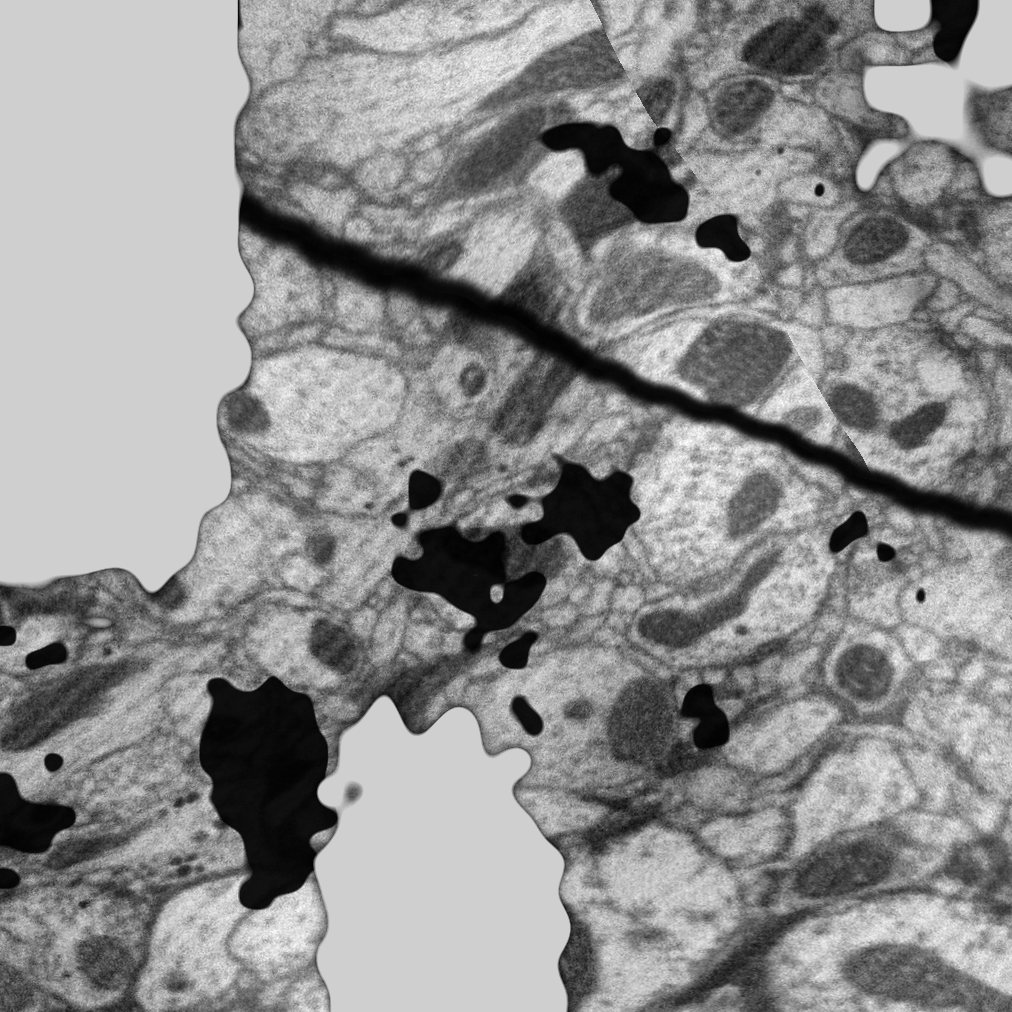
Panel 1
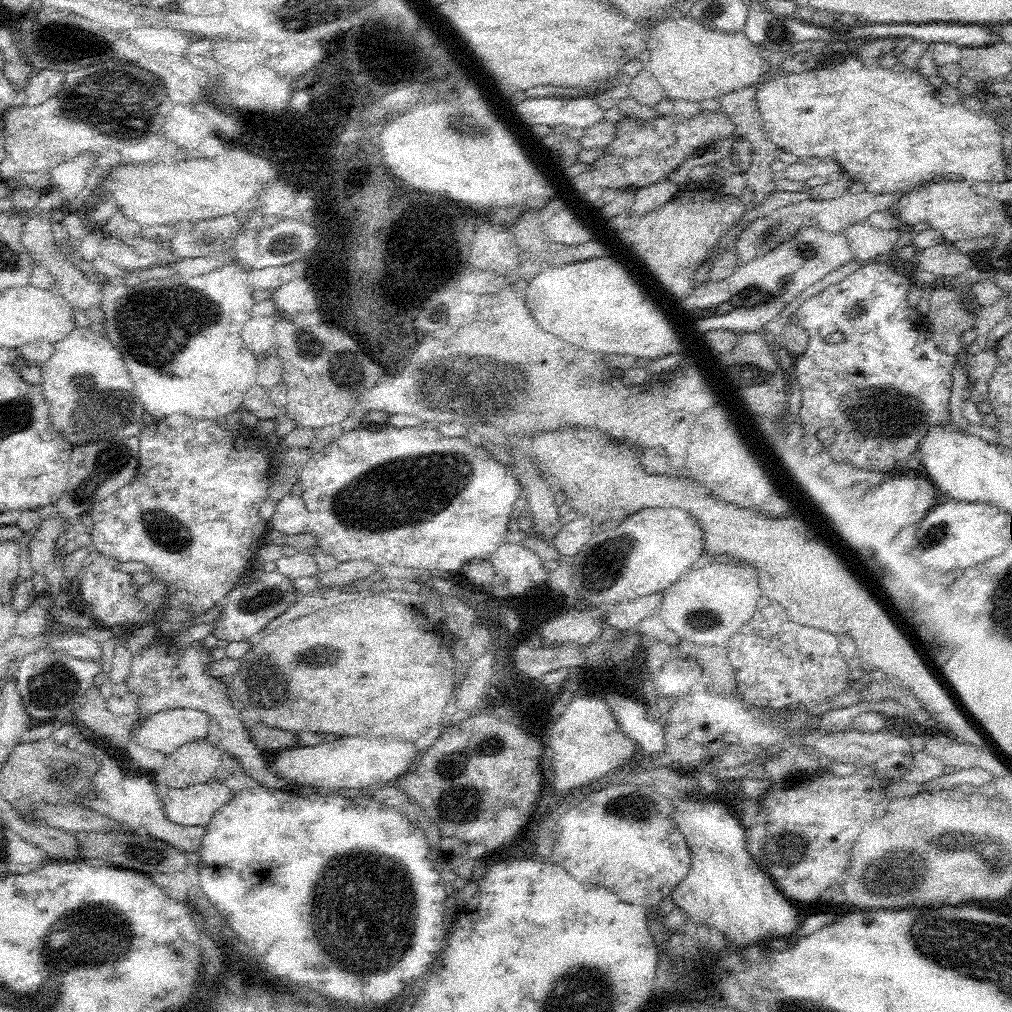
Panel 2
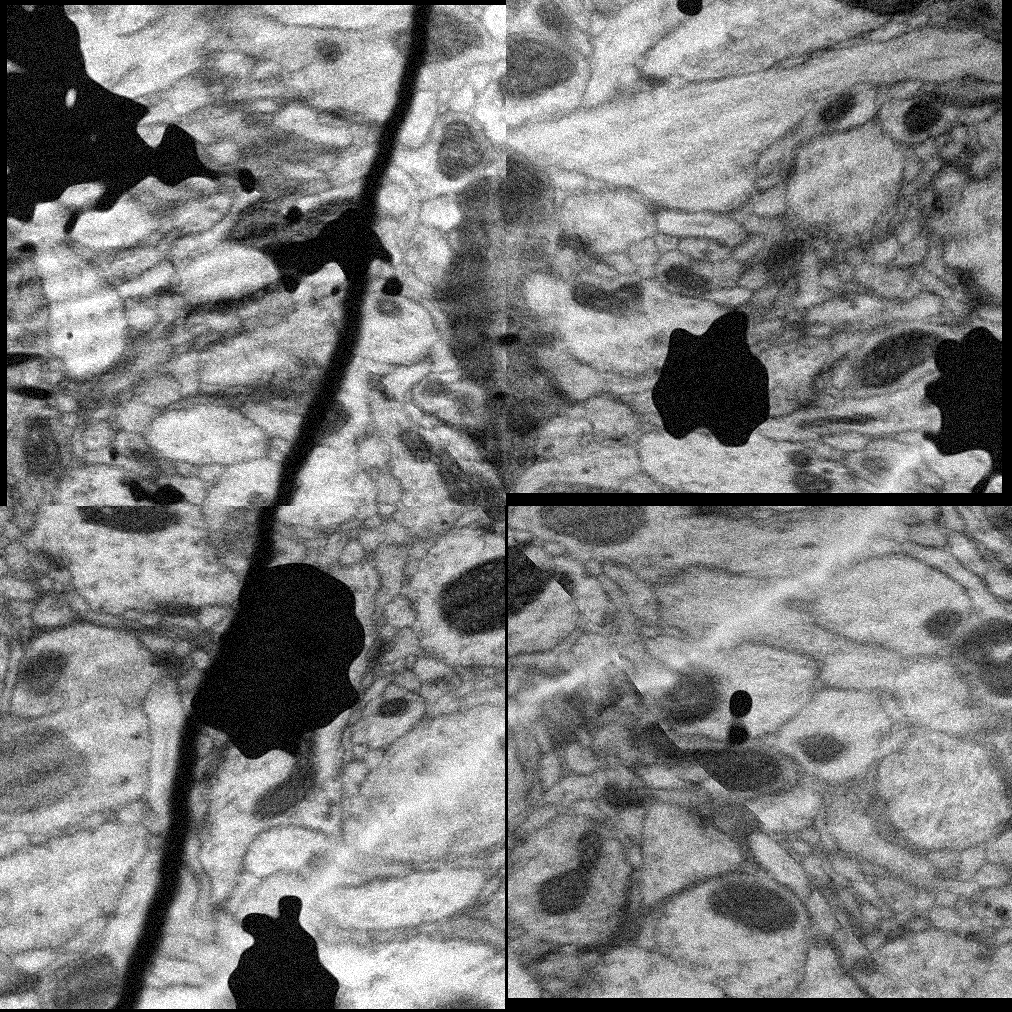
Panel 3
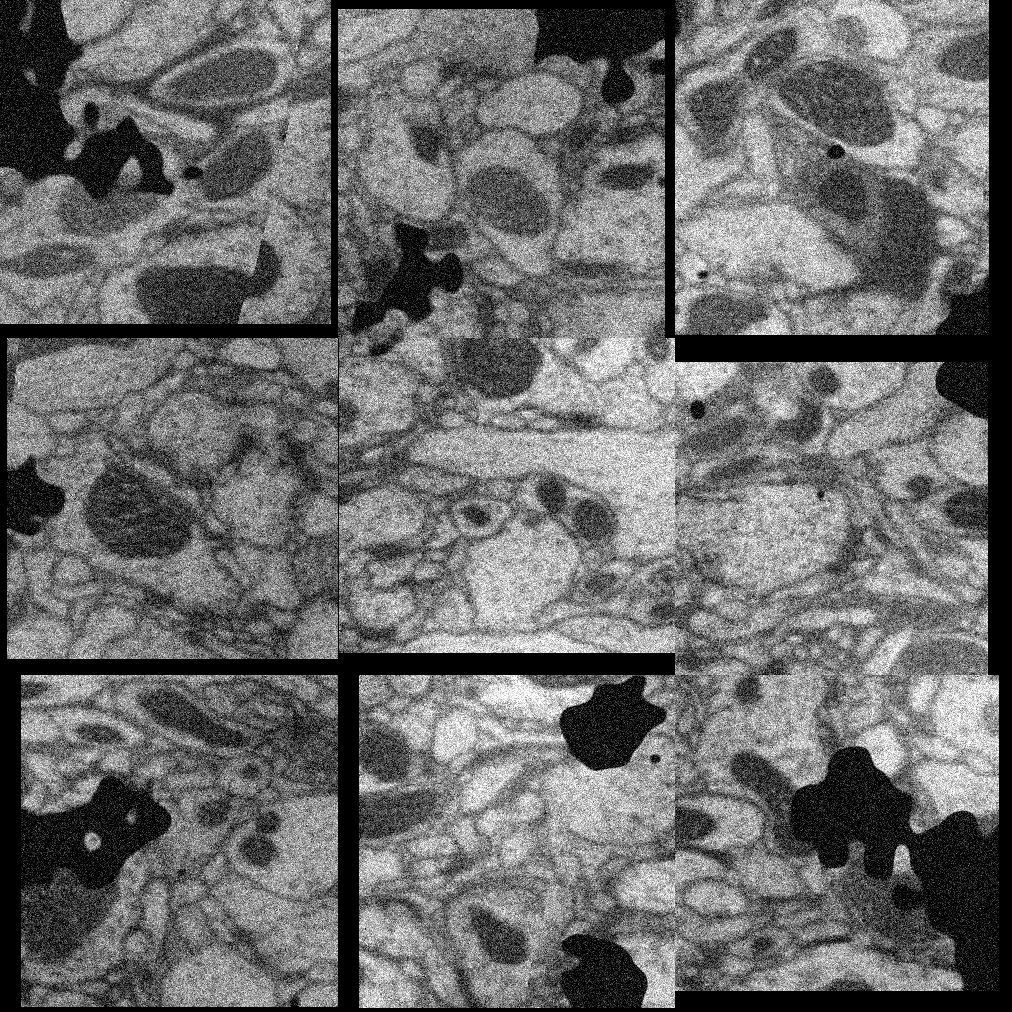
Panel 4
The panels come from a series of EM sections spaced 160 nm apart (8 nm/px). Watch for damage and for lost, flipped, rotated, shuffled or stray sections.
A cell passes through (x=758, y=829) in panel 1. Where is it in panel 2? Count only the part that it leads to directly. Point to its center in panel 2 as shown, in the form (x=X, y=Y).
(x=191, y=806)

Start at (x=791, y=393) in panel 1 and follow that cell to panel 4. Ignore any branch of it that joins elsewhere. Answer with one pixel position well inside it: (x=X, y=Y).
(x=506, y=182)

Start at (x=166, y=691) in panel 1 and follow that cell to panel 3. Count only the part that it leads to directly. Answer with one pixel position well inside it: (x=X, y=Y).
(x=836, y=737)

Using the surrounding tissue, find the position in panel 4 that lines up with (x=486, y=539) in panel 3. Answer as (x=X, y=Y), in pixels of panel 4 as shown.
(x=210, y=234)

